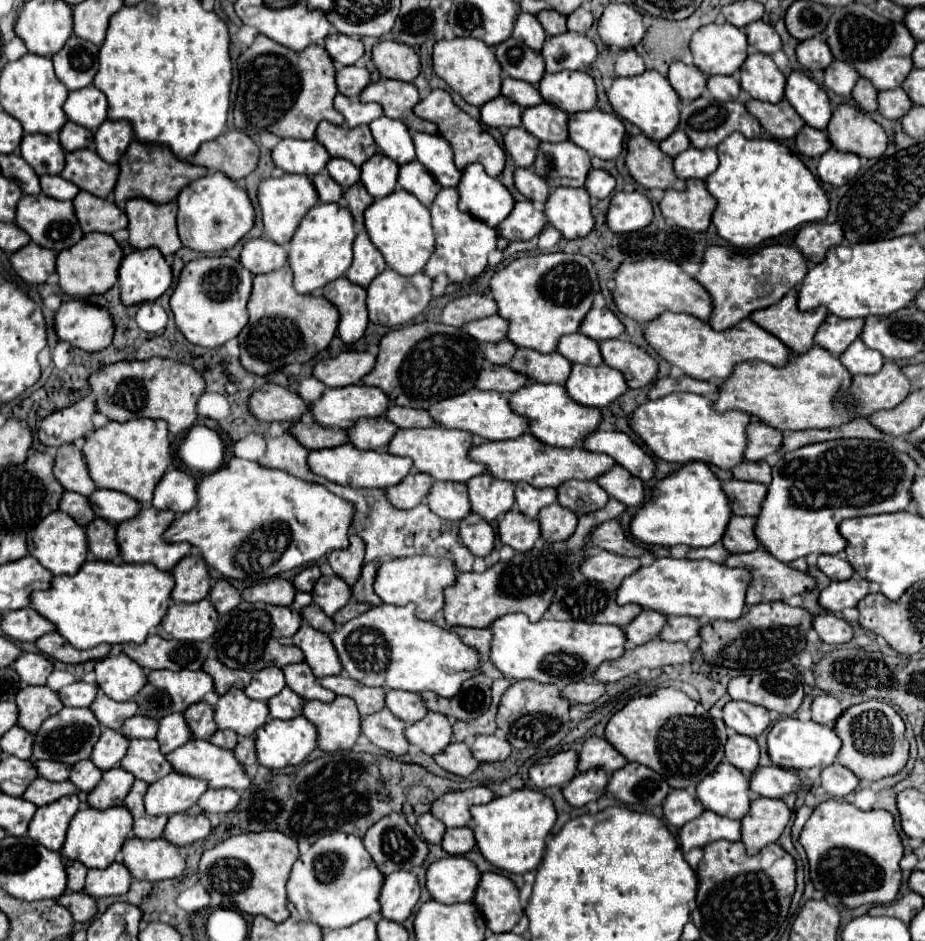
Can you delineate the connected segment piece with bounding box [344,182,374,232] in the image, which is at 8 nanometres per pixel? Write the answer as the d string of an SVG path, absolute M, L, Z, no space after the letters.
M362 182L350 186L344 192L344 204L350 208L354 222L356 222L356 232L360 232L364 228L364 210L374 202L374 196L370 196L364 188Z

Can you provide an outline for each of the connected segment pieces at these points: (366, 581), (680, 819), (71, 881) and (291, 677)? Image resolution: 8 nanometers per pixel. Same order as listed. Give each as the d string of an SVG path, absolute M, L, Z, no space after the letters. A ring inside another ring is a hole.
M376 562L374 564L366 564L362 568L362 574L358 578L358 582L352 586L352 594L358 602L368 602L368 604L382 604L382 600L376 596L376 592L372 590L372 584L374 584L374 578L376 578Z
M672 790L666 796L664 802L664 816L666 820L676 826L682 828L686 822L698 818L704 812L704 806L700 800L696 800L692 794L688 794L686 790Z
M66 862L66 872L68 872L68 890L78 892L84 888L84 878L88 868L82 862Z
M306 662L300 664L288 664L286 668L282 668L284 678L286 678L286 686L296 692L298 696L302 696L302 700L320 700L320 702L330 702L334 700L334 692L322 688L318 684L318 678L314 678L314 674L310 672L310 668L306 668Z

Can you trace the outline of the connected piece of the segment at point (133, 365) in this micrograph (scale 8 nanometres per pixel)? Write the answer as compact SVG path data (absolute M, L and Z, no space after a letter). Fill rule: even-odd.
M168 358L122 360L92 372L88 378L94 394L96 412L108 420L128 422L134 418L152 418L168 422L168 432L180 434L192 428L196 420L196 402L204 394L204 378L190 366Z

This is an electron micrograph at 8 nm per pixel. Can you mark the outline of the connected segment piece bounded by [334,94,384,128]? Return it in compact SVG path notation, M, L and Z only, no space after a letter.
M338 94L334 100L334 108L346 118L346 124L350 128L360 126L360 124L370 124L372 120L376 120L378 116L384 114L380 104L364 104L358 98L348 98L344 94Z

